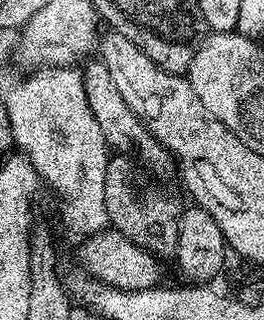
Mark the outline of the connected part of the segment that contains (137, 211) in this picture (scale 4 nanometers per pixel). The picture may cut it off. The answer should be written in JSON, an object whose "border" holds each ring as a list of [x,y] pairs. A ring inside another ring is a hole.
{"border":[[[113,154],[106,165],[104,200],[109,224],[126,237],[130,237],[134,245],[146,249],[151,255],[175,256],[182,203],[179,203],[174,196],[152,187],[153,176],[145,171],[135,158],[127,159],[124,155],[127,154]]]}

